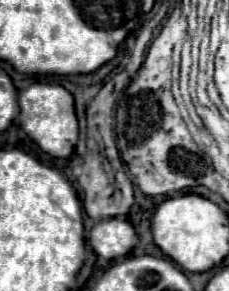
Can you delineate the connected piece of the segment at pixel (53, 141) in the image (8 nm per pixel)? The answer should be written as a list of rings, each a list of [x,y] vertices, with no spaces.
[[[34,83],[18,97],[20,103],[20,127],[38,143],[38,147],[52,157],[70,157],[78,141],[78,119],[74,113],[74,97],[53,83]]]

